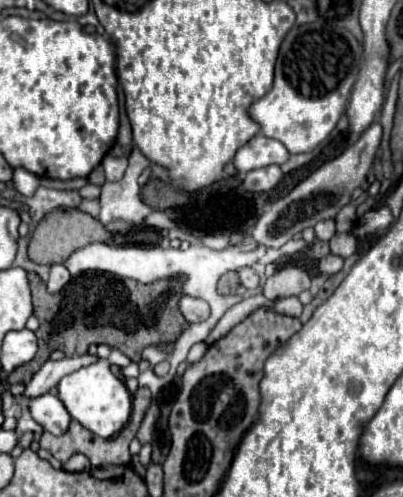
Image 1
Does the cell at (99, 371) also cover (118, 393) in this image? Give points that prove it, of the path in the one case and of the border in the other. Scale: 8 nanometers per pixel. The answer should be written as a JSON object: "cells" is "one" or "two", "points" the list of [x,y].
{"cells":"one","points":[[113,382]]}

